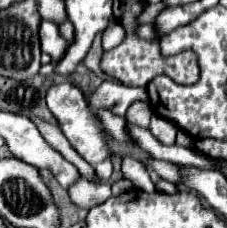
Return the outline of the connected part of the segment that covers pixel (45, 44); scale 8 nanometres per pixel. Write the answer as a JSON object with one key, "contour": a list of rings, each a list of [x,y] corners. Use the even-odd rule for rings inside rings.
{"contour":[[[42,20],[38,36],[40,36],[42,52],[48,52],[52,56],[52,60],[58,62],[58,56],[62,56],[62,50],[66,50],[66,46],[68,46],[68,42],[58,34],[58,24]]]}

